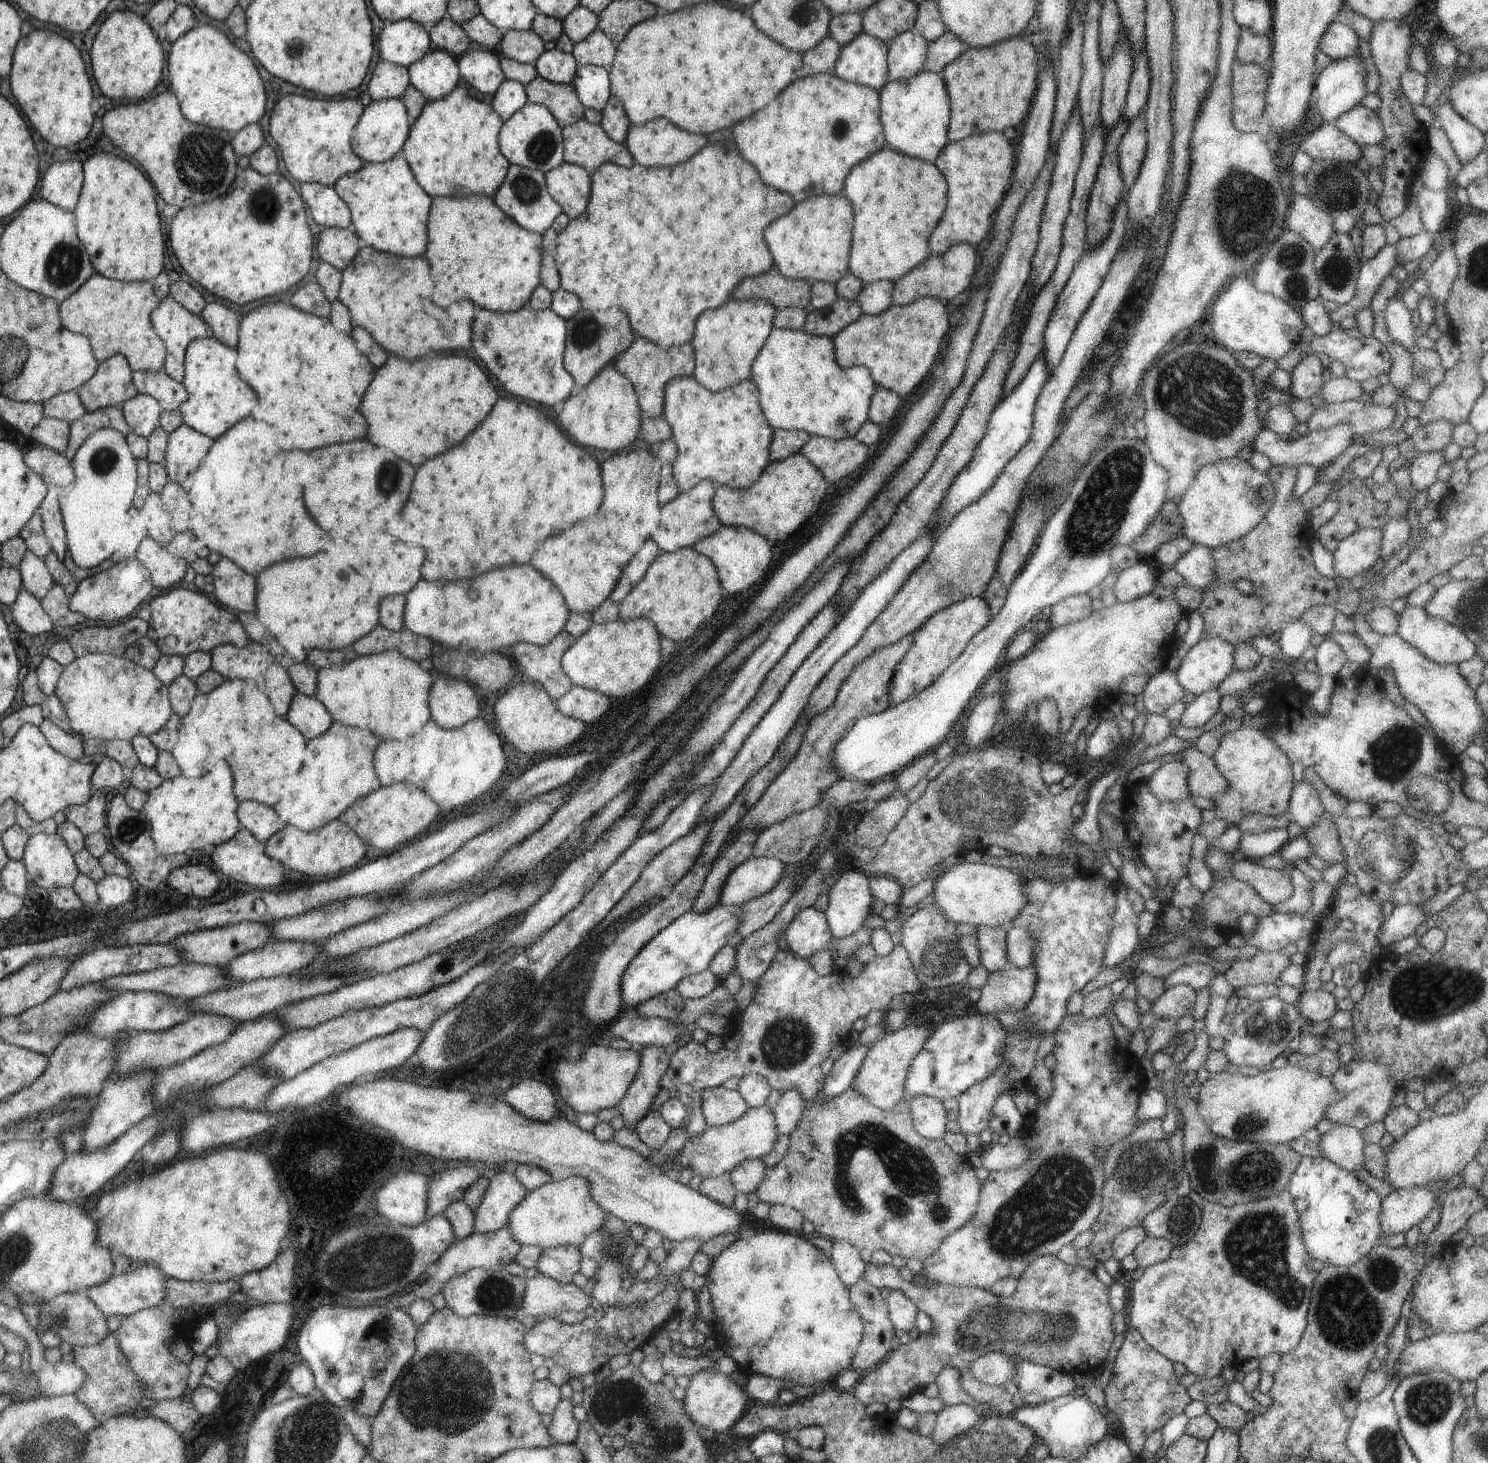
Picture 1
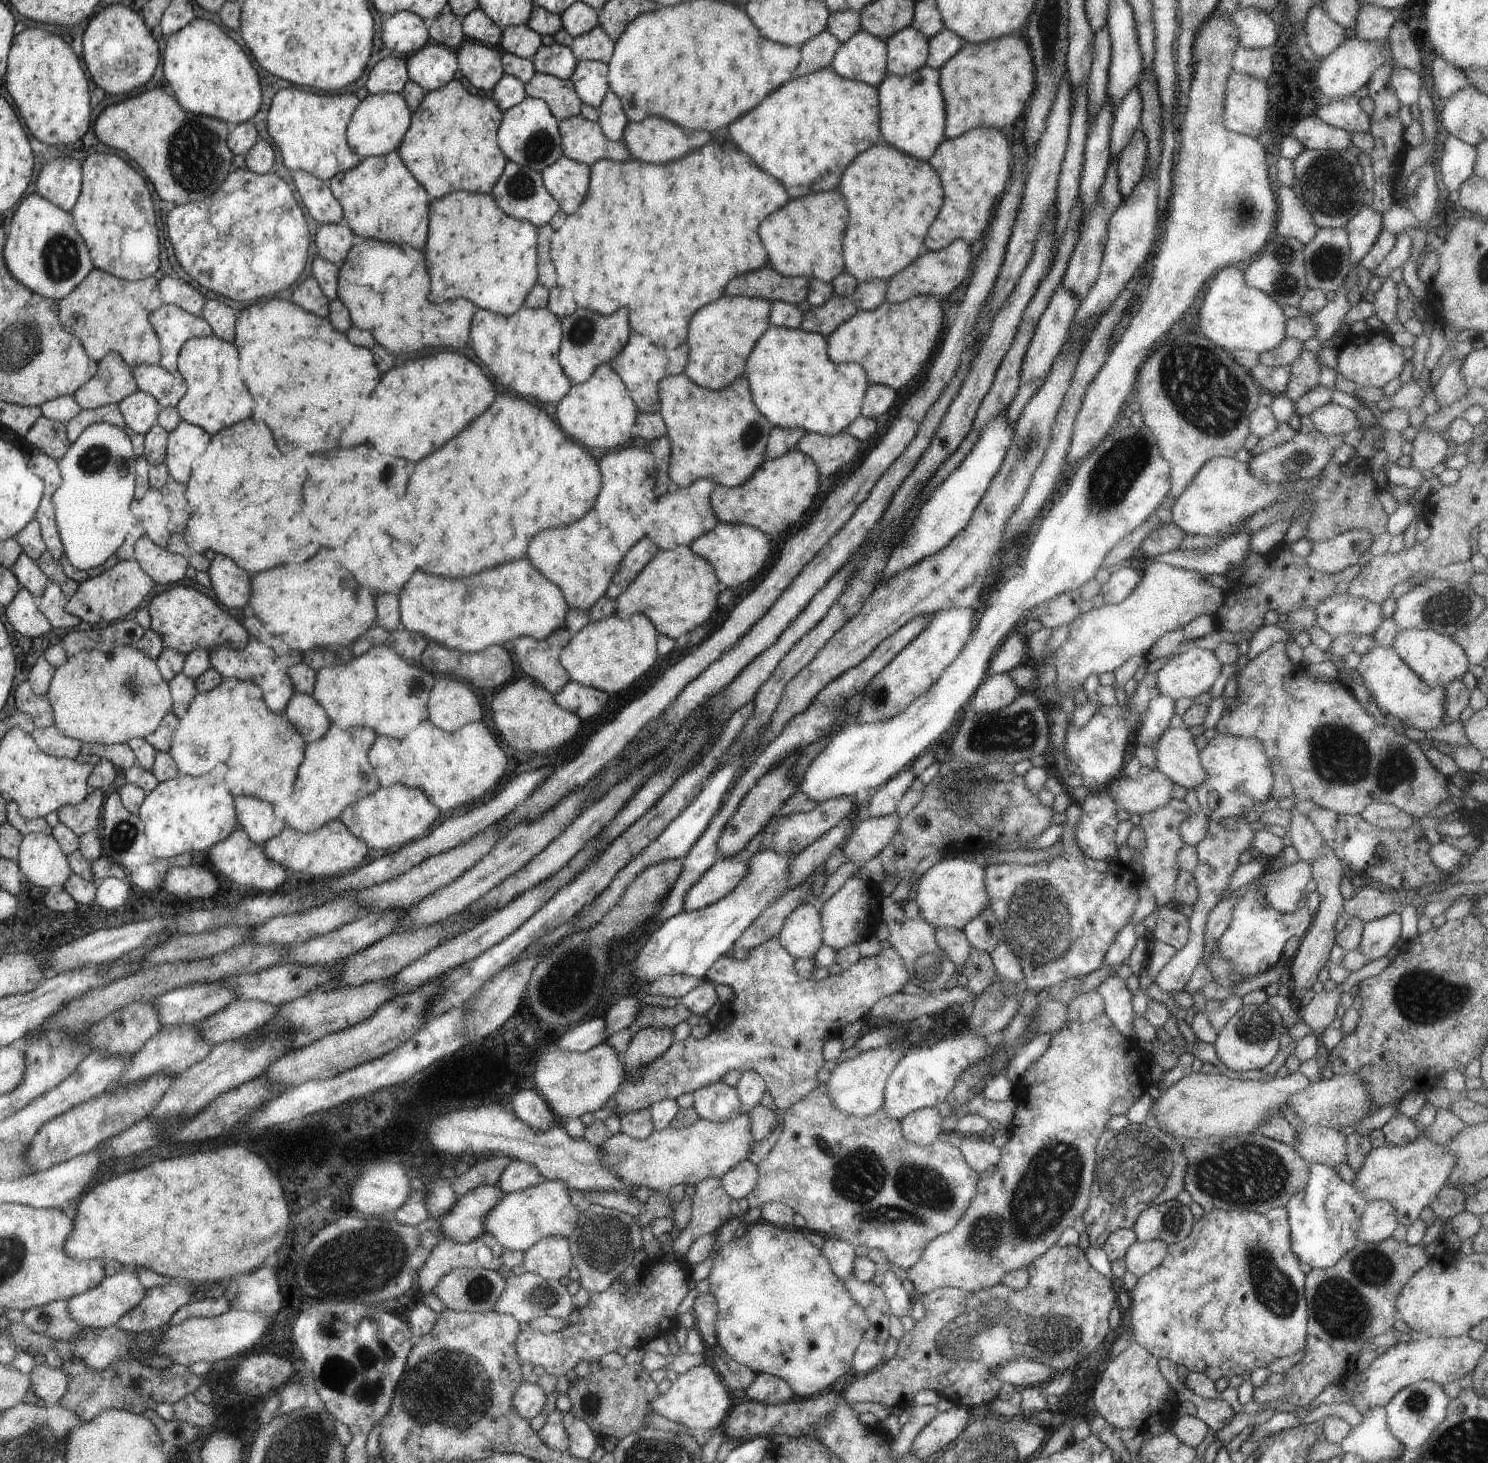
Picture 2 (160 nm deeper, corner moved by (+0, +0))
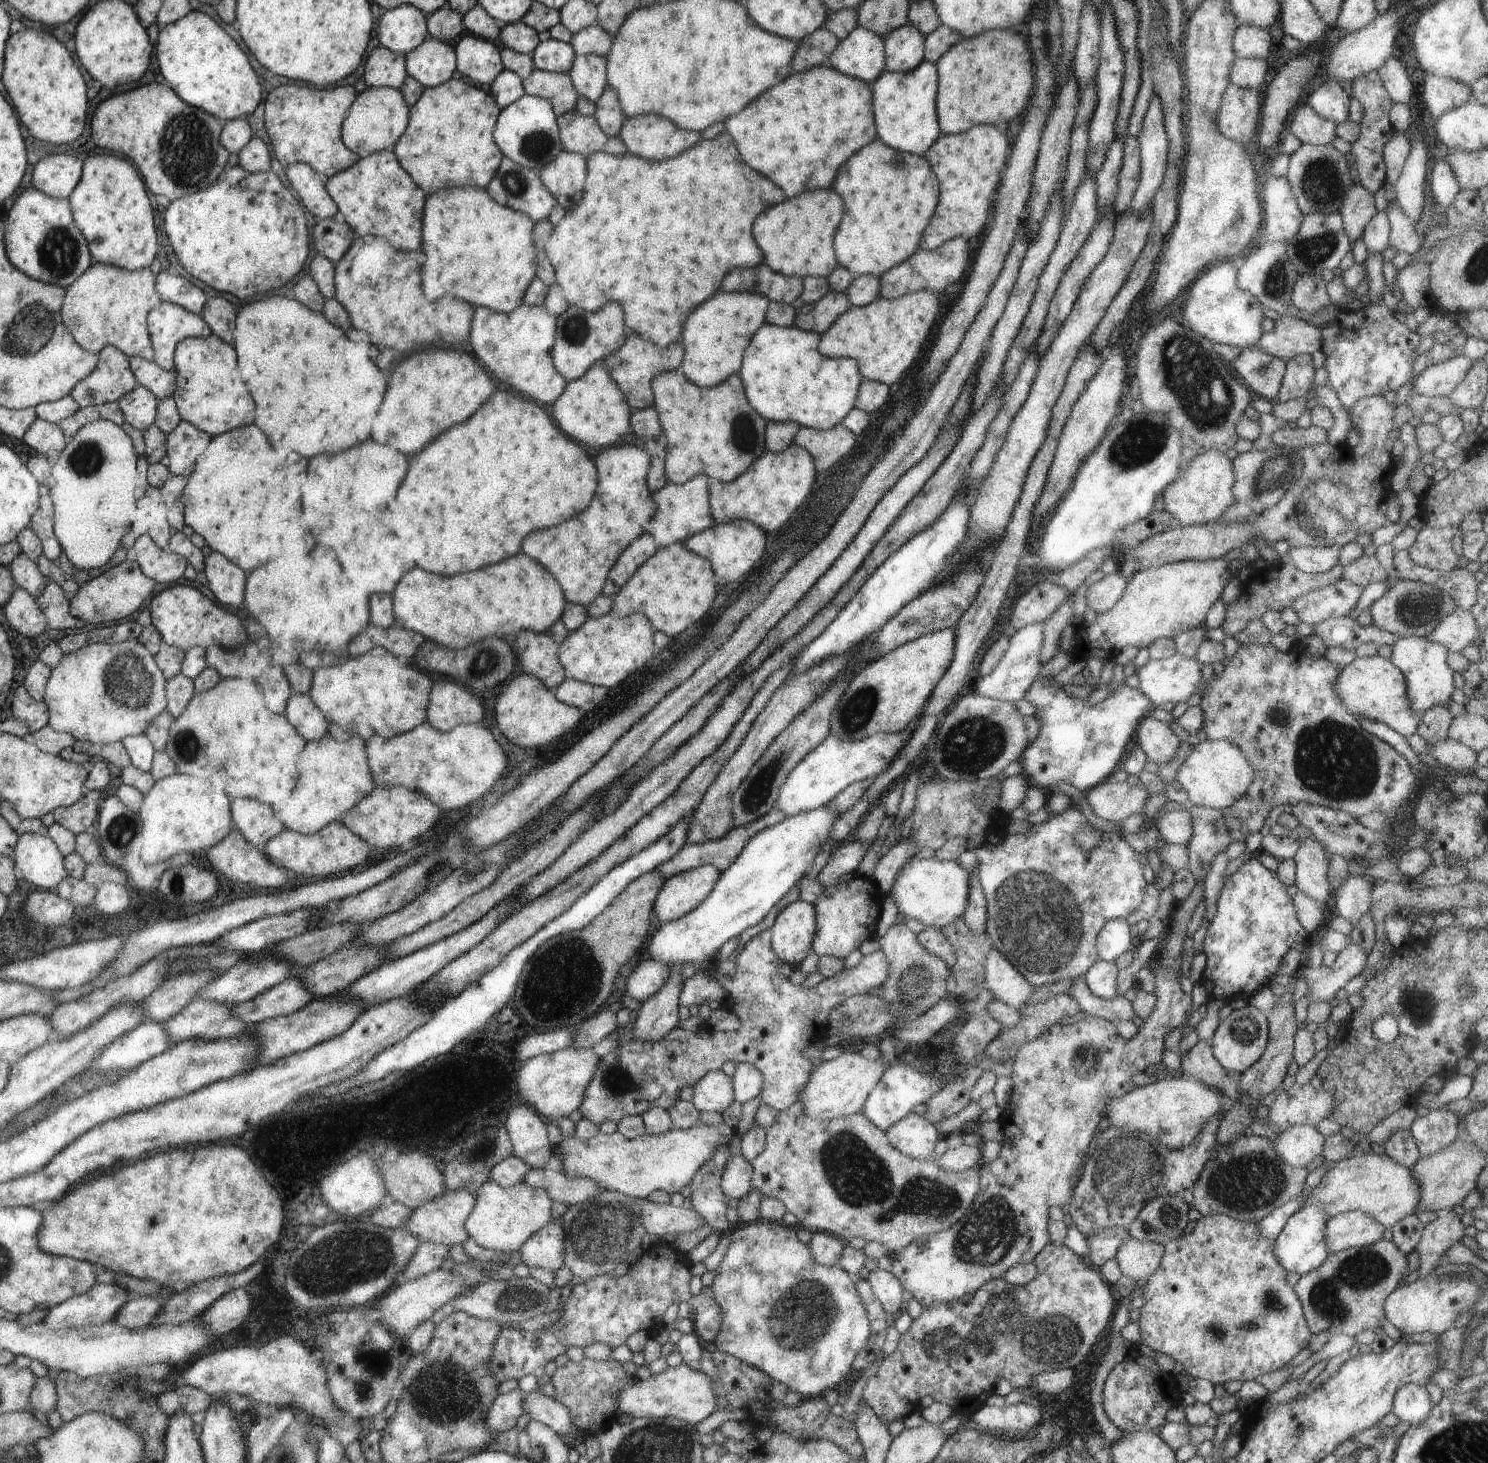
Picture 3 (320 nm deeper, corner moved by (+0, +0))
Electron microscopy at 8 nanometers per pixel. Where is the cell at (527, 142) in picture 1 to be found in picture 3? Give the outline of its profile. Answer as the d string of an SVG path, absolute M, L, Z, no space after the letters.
M524 93L524 96L500 111L493 130L493 139L506 158L538 173L562 150L558 125L551 101Z

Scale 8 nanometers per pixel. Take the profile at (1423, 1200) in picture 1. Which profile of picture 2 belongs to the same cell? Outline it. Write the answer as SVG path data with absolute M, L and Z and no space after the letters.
M1370 1201L1361 1216L1357 1240L1377 1243L1392 1237L1396 1227L1395 1207L1386 1201Z

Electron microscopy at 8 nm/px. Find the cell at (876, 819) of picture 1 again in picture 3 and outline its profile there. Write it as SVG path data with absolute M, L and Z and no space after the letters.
M859 841L850 844L840 843L840 848L831 852L826 866L822 868L815 878L822 886L828 888L840 882L844 874L856 872L858 864L869 847L872 845L861 845Z

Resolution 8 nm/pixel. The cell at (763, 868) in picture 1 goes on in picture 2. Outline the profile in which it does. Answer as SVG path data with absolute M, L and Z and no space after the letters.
M724 857L715 862L684 895L685 910L695 911L717 903L747 878L749 865Z

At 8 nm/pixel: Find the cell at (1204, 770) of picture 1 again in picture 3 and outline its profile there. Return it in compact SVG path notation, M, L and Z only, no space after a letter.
M1154 717L1143 718L1137 726L1136 740L1139 747L1146 753L1150 762L1155 762L1160 765L1163 762L1168 762L1176 754L1177 748L1180 746L1180 740L1174 732L1170 730L1168 723L1157 721Z

